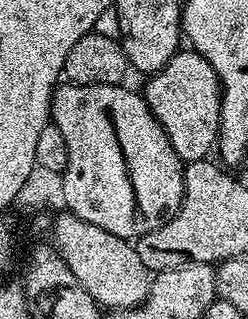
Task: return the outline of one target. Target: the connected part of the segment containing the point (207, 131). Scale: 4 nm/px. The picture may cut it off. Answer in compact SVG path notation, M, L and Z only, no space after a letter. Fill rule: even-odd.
M187 47L173 55L161 71L146 78L145 100L151 114L161 123L173 151L177 151L180 161L202 161L207 153L216 148L219 139L219 116L223 102L223 90L219 76L201 54Z

